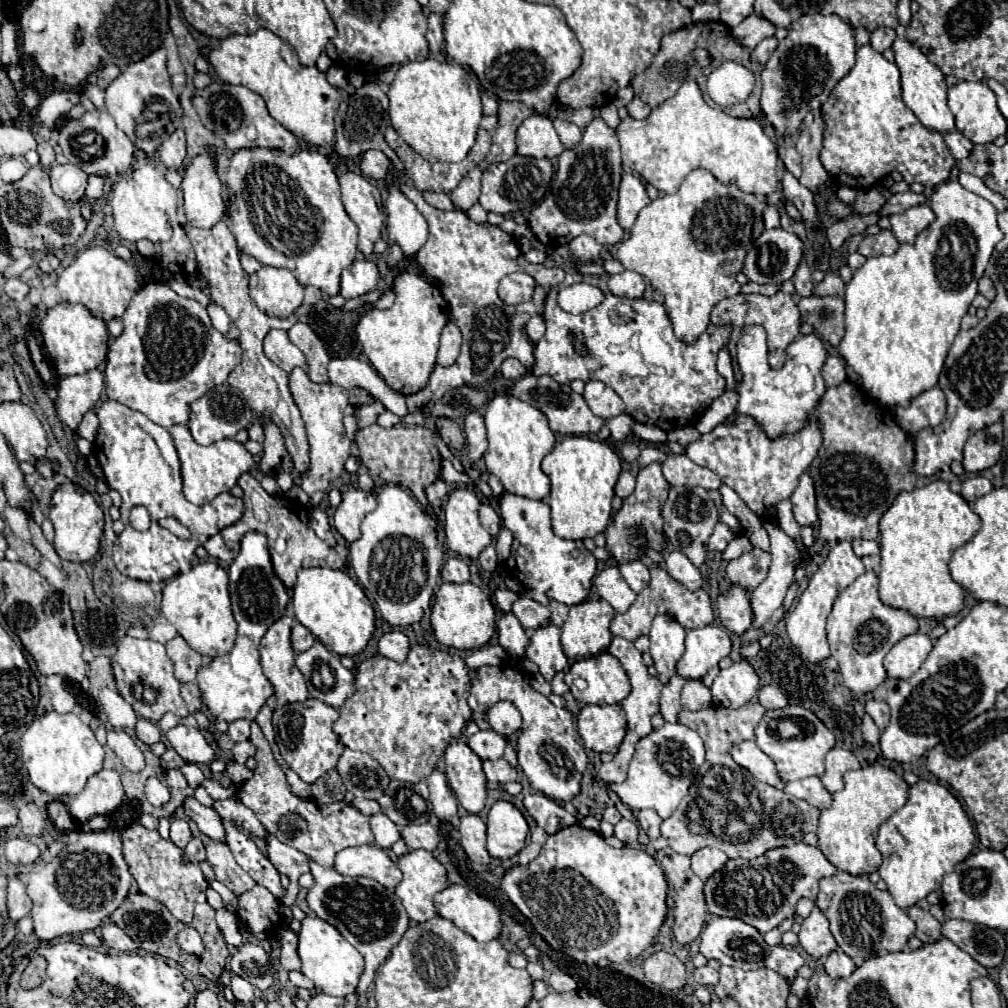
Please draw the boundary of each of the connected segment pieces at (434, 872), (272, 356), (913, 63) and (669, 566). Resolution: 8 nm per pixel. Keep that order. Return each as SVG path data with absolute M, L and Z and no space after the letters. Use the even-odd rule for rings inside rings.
M411 850L397 862L403 880L397 884L395 894L401 898L413 922L427 922L437 916L433 898L447 888L445 868L427 850Z
M269 330L263 344L265 356L281 370L291 372L295 366L305 366L303 352L287 338L287 330Z
M899 24L895 28L897 38L893 42L893 50L895 50L895 64L901 70L901 92L903 92L903 102L905 106L915 112L915 116L921 120L921 124L931 130L931 132L939 132L941 136L955 132L955 116L951 114L949 106L947 106L947 84L945 84L945 76L941 74L941 70L937 66L933 66L927 56L913 44L905 42L905 26Z
M669 552L665 556L665 570L683 586L687 586L689 590L699 590L703 584L701 572L697 566L691 564L691 560L683 554L683 552Z

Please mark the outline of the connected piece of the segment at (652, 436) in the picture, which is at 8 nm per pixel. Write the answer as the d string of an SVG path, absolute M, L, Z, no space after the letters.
M635 424L633 434L643 438L643 440L647 440L647 442L665 442L667 440L667 434L661 428L647 426L647 424Z

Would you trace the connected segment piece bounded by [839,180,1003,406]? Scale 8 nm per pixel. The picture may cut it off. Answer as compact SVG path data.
M947 180L943 184L939 184L931 196L931 210L935 212L935 220L917 236L915 244L901 244L899 250L893 256L871 256L867 258L867 262L853 274L851 282L845 288L845 336L839 344L839 352L845 358L845 362L861 376L863 388L873 396L873 400L887 404L887 406L907 406L911 398L919 396L921 392L933 388L937 384L937 378L941 374L945 356L959 332L959 324L961 318L967 314L967 308L971 306L975 294L977 294L977 284L987 268L987 262L991 258L991 252L995 248L995 244L1003 238L1003 232L997 226L997 210L981 196L965 190L957 180Z

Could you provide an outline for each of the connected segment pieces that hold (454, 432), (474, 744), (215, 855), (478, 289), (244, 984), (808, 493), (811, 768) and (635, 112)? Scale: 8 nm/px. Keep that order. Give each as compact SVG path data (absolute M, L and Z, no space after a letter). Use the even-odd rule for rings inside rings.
M437 418L437 430L441 432L441 440L451 448L451 450L463 450L465 446L465 436L455 420L449 418ZM441 426L441 430L439 430Z
M479 730L477 734L473 734L469 740L467 740L469 748L483 760L497 760L503 756L505 752L505 738L499 736L497 732L493 730Z
M189 820L189 826L191 826L193 836L203 842L203 846L207 850L207 862L211 864L215 878L221 884L225 884L229 890L233 890L235 896L241 896L241 892L247 892L249 888L255 886L255 880L247 872L243 872L243 868L235 862L227 844L219 844L215 840L207 838L205 834L201 834L197 824L193 824L193 820Z
M401 186L405 196L417 206L417 210L425 216L429 224L429 240L417 252L417 262L425 270L427 276L441 282L441 292L451 308L451 318L461 328L463 346L457 362L453 366L435 366L429 376L429 382L417 394L407 396L407 408L411 414L429 414L433 404L445 396L445 392L459 386L481 386L495 376L503 360L517 358L523 366L533 366L533 344L523 334L525 322L533 314L541 314L543 300L547 292L563 282L565 272L555 266L547 268L543 264L529 264L523 258L523 252L517 246L517 240L505 234L499 226L493 224L475 224L467 218L463 210L441 212L431 208L421 192ZM511 272L527 272L537 280L537 288L533 300L519 306L507 306L497 296L499 280Z
M231 972L231 990L233 990L235 998L239 998L245 1004L253 1002L253 998L255 998L255 988L247 980L243 980L241 976L237 976L233 972Z
M805 472L799 478L799 486L791 494L793 504L793 516L799 522L799 526L813 526L817 522L817 506L815 506L815 488L811 476Z
M787 706L783 710L769 710L763 720L759 722L757 730L755 730L755 736L757 736L757 746L775 762L779 774L783 780L791 782L791 780L801 780L801 778L807 778L807 776L823 776L825 772L825 766L823 766L823 760L825 760L825 754L835 746L835 736L825 728L825 724L811 712L811 710L805 710L801 706ZM781 718L805 718L807 722L811 722L815 726L815 732L813 736L805 736L805 738L791 738L791 740L781 740L781 738L775 738L771 732L769 732L769 720L777 720Z
M635 96L635 98L627 104L627 112L629 112L629 116L631 116L631 118L641 120L641 118L647 118L647 116L649 116L651 106L649 106L649 104L645 104L641 98L637 98L637 96Z

